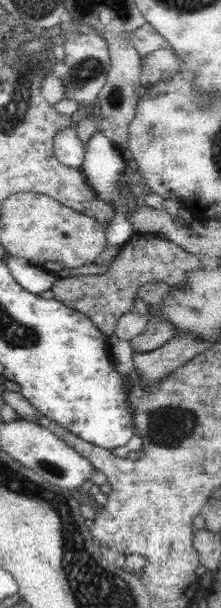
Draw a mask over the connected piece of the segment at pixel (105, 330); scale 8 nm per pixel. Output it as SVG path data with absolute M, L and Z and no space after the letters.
M134 231L105 272L97 275L59 277L50 290L57 302L84 313L96 324L97 330L109 338L114 334L118 319L126 312L136 310L135 299L142 285L161 281L171 287L183 285L186 283L186 272L193 272L203 266L205 264L201 259L162 236Z

